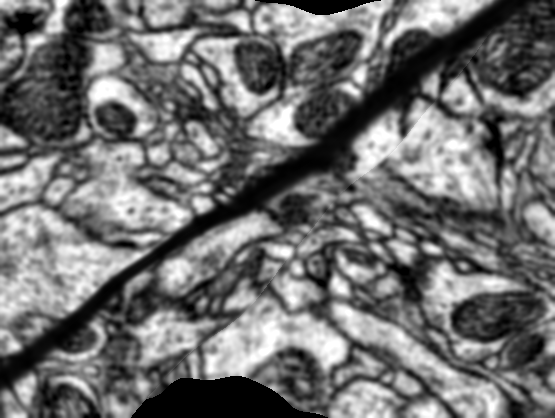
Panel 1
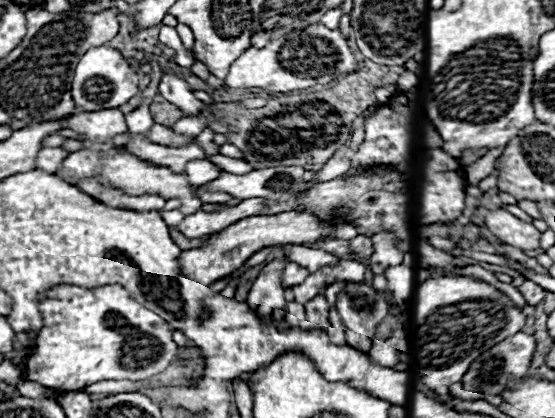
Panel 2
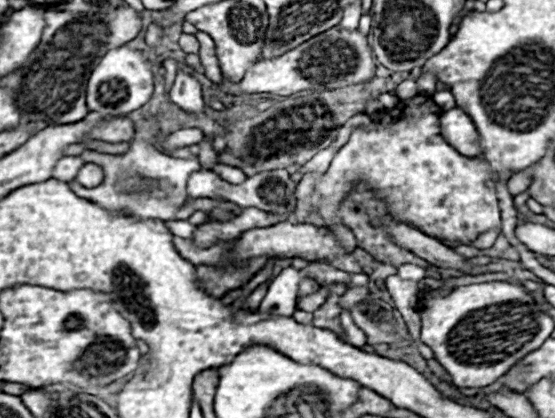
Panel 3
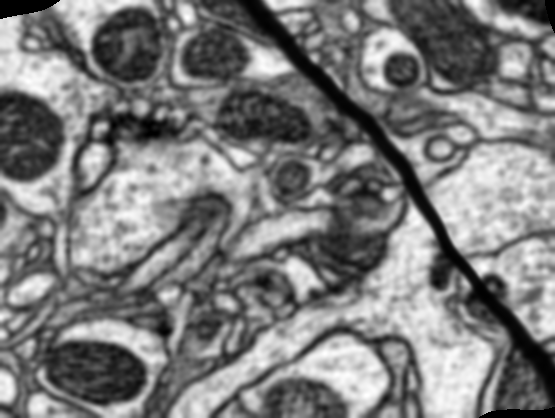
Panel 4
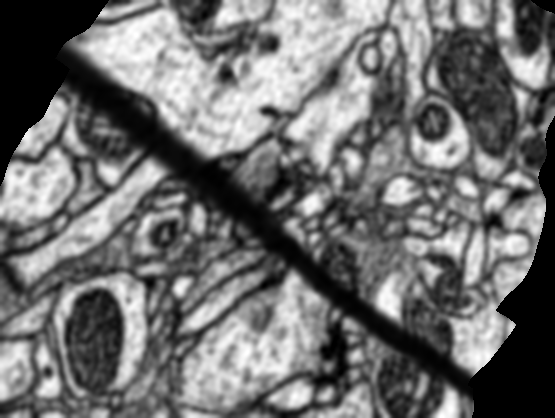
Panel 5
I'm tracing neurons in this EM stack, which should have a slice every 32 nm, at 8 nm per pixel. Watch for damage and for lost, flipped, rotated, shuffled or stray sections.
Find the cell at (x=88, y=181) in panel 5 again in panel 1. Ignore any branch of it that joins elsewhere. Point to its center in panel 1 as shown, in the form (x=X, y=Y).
(x=363, y=363)

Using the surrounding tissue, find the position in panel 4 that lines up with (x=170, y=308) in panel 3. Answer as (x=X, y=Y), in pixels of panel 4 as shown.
(x=417, y=270)

